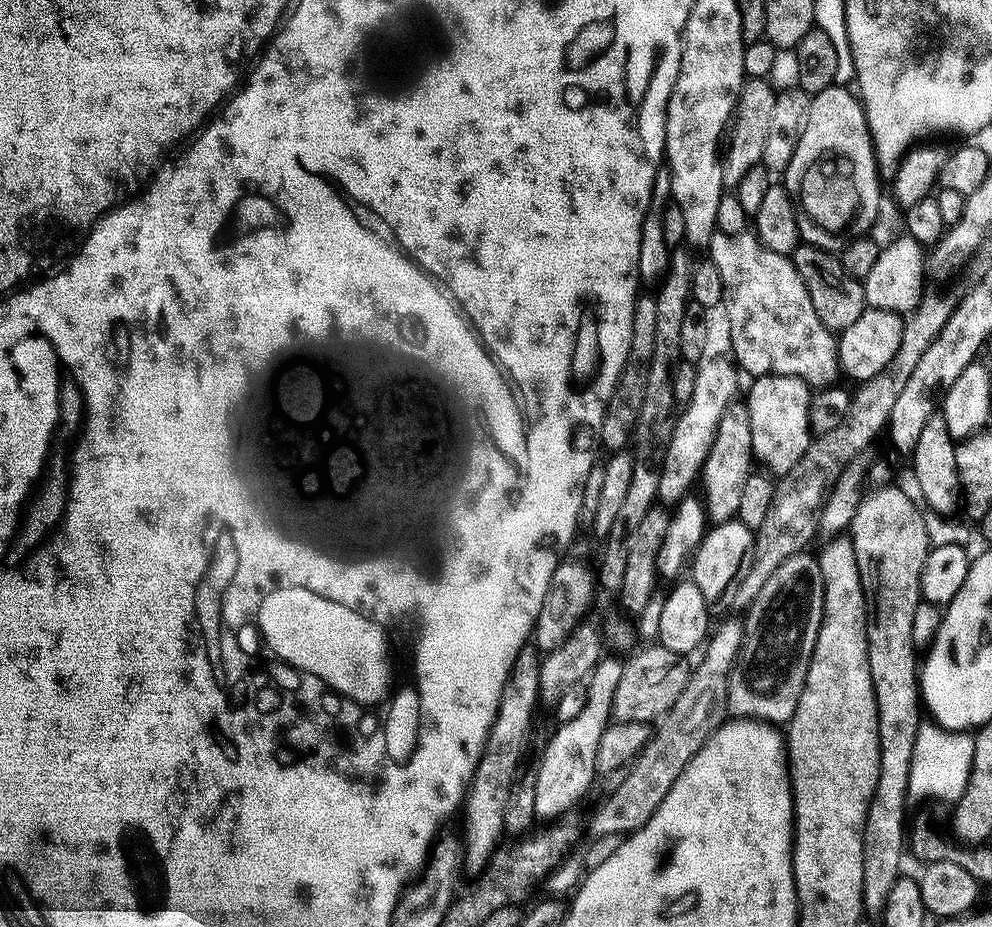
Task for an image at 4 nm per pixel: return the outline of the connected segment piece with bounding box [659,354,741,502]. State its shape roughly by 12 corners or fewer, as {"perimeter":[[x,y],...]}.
{"perimeter":[[728,354],[696,364],[694,394],[671,425],[659,499],[700,479],[741,373]]}

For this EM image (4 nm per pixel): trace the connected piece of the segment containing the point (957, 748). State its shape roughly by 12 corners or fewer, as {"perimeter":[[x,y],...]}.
{"perimeter":[[924,722],[911,758],[908,798],[956,803],[975,737]]}

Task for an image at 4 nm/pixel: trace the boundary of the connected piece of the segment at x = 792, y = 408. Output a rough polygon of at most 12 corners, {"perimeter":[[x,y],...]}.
{"perimeter":[[758,376],[748,388],[752,454],[786,475],[810,443],[802,378]]}

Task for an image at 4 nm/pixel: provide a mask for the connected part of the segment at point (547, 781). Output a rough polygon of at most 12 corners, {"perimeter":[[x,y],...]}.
{"perimeter":[[600,660],[586,707],[538,756],[534,810],[563,817],[591,790],[624,664]]}

